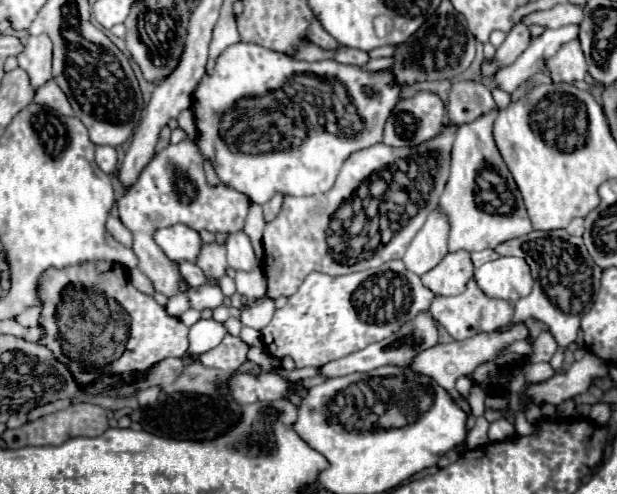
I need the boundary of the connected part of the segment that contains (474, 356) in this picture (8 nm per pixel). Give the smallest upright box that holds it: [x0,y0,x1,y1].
[408,322,530,414]

